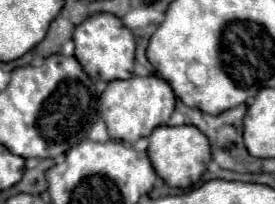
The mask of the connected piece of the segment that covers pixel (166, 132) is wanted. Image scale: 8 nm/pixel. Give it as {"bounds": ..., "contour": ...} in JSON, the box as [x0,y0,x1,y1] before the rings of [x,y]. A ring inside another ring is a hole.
{"bounds":[148,126,210,188],"contour":[[[158,126],[150,134],[150,146],[148,156],[152,160],[152,166],[156,174],[172,188],[190,188],[194,186],[200,176],[204,174],[208,162],[210,162],[210,144],[208,138],[196,128],[196,126]]]}

